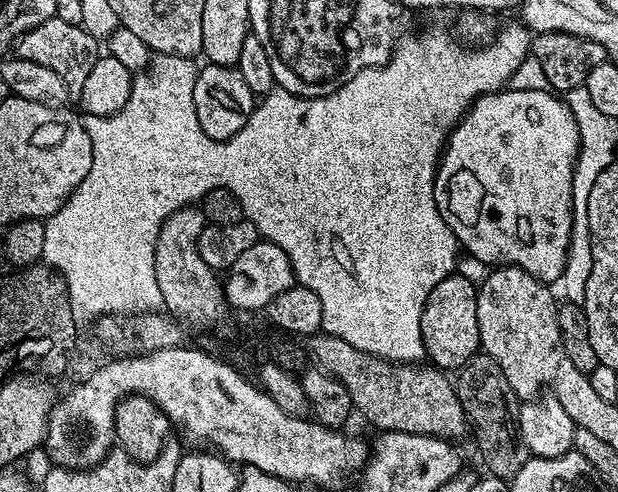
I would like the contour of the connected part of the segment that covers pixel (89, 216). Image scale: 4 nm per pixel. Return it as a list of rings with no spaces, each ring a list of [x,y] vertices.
[[[522,24],[504,27],[495,36],[491,46],[482,46],[479,50],[462,51],[460,47],[454,46],[453,40],[448,35],[441,34],[438,30],[432,31],[431,34],[414,34],[403,42],[401,39],[395,45],[388,62],[382,66],[361,70],[356,76],[352,76],[348,84],[344,84],[333,94],[325,94],[322,98],[301,98],[281,88],[271,90],[255,105],[245,128],[224,142],[209,138],[204,128],[200,128],[200,120],[196,120],[194,89],[200,69],[199,63],[194,58],[182,58],[178,54],[158,54],[151,57],[150,65],[133,79],[127,103],[111,115],[114,122],[103,122],[103,120],[98,122],[98,139],[94,141],[92,156],[92,161],[95,162],[94,170],[91,170],[90,178],[83,182],[82,188],[74,190],[54,215],[45,219],[43,247],[49,255],[50,262],[62,267],[65,279],[70,281],[74,303],[80,312],[118,310],[123,316],[137,316],[161,311],[163,303],[154,263],[157,244],[154,236],[158,231],[158,225],[164,225],[168,218],[182,207],[193,207],[201,203],[209,190],[223,186],[225,190],[231,190],[241,202],[246,202],[248,221],[258,228],[259,235],[265,241],[274,242],[280,248],[284,248],[284,252],[294,264],[297,281],[319,297],[323,306],[321,329],[325,333],[352,344],[352,348],[360,352],[374,354],[378,358],[386,359],[387,362],[421,363],[426,358],[424,340],[420,332],[424,304],[432,288],[436,288],[436,284],[440,284],[440,280],[444,280],[449,274],[455,273],[456,263],[460,258],[458,238],[454,235],[454,229],[450,227],[444,211],[438,207],[434,195],[434,176],[438,173],[442,151],[446,149],[446,140],[450,137],[450,131],[454,129],[462,115],[474,105],[474,101],[483,98],[485,94],[501,91],[513,74],[523,69],[525,62],[522,61],[528,58],[531,50],[531,31]]]

